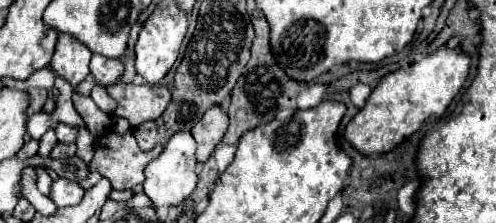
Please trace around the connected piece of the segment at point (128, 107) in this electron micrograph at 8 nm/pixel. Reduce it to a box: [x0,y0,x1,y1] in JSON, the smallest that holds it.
[107,83,171,127]

